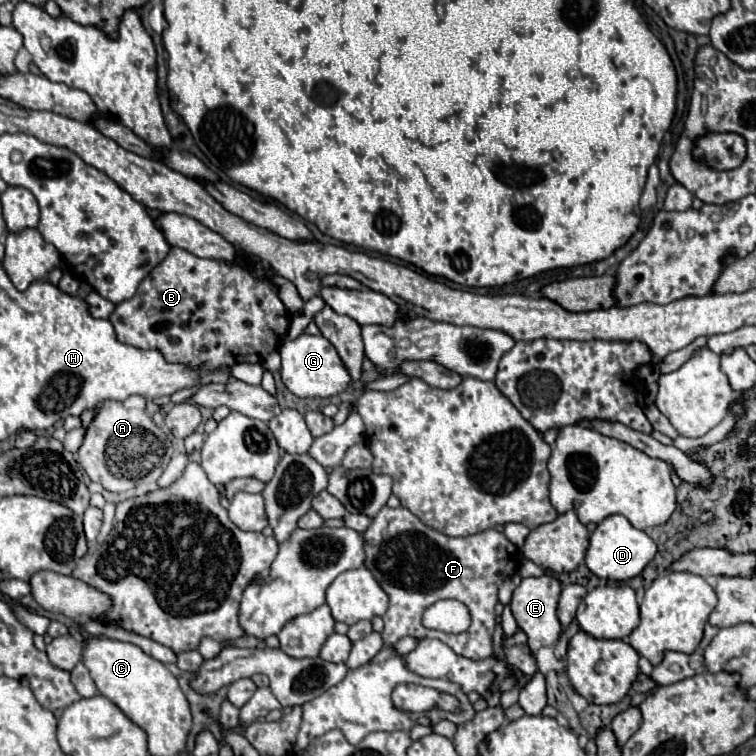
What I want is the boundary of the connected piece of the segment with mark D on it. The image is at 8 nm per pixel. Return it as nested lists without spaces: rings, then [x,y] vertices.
[[[610,515],[590,535],[590,547],[586,551],[586,565],[598,579],[626,583],[640,575],[644,567],[654,559],[656,543],[640,529],[632,527],[624,515]]]

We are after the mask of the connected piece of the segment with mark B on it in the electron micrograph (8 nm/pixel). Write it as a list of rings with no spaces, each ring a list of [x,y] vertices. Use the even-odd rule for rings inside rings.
[[[172,247],[168,257],[142,279],[138,293],[132,299],[118,303],[108,317],[118,341],[138,349],[158,349],[166,361],[188,365],[200,373],[234,367],[238,363],[262,363],[286,337],[290,319],[292,313],[286,311],[278,293],[274,293],[270,285],[254,279],[240,265],[200,259],[178,247]]]

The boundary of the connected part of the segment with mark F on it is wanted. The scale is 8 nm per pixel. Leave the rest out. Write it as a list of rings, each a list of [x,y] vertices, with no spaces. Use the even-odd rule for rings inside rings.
[[[382,507],[362,537],[366,553],[364,567],[372,571],[374,579],[382,585],[390,599],[390,607],[382,615],[382,639],[386,647],[402,637],[436,637],[454,653],[472,661],[482,661],[492,655],[498,587],[516,571],[520,563],[518,549],[504,537],[504,533],[488,529],[470,537],[446,537],[426,527],[404,507]],[[440,599],[456,599],[468,607],[472,617],[468,631],[450,635],[422,625],[422,613]]]

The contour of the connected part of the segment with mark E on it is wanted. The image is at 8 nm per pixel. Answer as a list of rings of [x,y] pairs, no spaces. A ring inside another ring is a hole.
[[[550,575],[522,579],[522,583],[516,587],[516,591],[512,595],[512,601],[510,601],[512,615],[514,615],[516,623],[518,623],[518,629],[526,633],[528,647],[534,653],[544,645],[554,645],[562,635],[562,625],[560,625],[560,621],[556,617],[558,597],[560,597],[560,581],[550,577]]]

